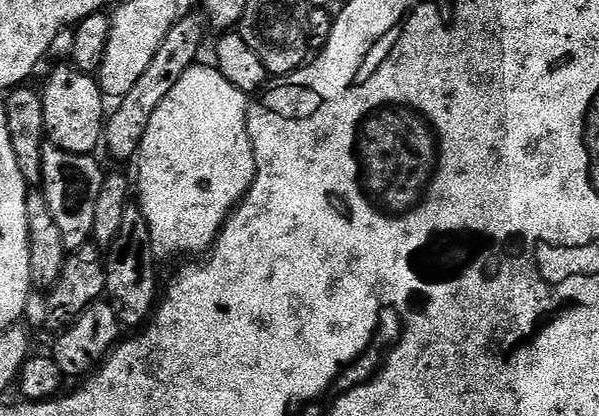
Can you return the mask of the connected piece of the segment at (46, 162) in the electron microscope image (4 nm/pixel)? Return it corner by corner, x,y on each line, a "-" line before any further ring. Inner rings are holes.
57,145
43,146
43,165
40,192
45,194
45,202
51,211
51,219
63,235
66,250
72,251
90,244
95,227
95,203
103,185
106,170
96,161
96,156
87,153
63,151

